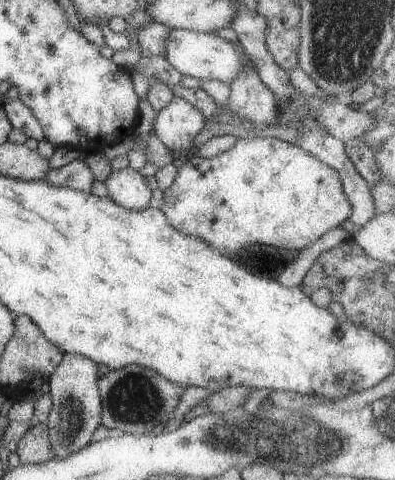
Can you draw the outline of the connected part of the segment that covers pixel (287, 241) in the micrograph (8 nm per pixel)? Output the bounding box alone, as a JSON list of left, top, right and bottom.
[161,138,352,256]

